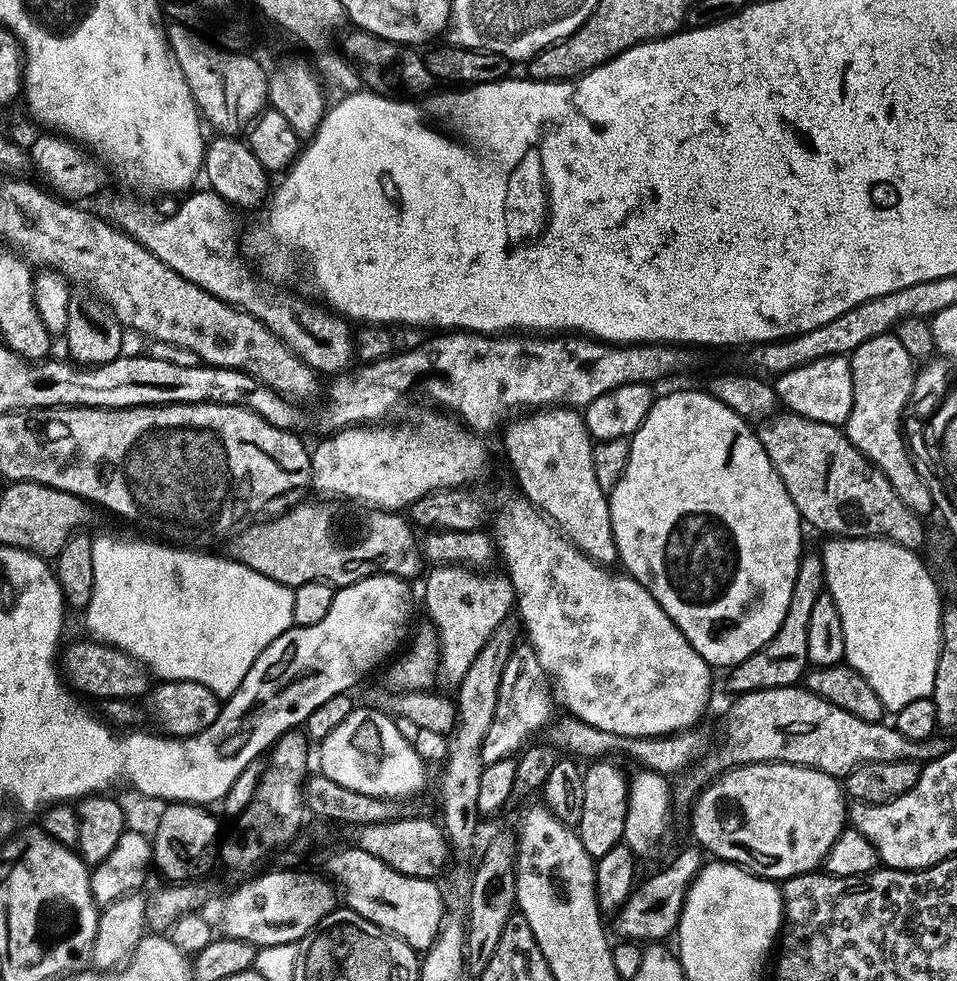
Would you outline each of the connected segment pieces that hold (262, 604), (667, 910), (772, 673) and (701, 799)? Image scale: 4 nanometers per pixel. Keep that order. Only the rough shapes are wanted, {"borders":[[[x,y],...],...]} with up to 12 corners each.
{"borders":[[[93,539],[97,641],[231,694],[294,591],[184,546]],[[691,846],[615,917],[628,942],[675,937],[706,856]],[[823,555],[800,562],[782,630],[727,673],[730,691],[795,688],[810,668]],[[745,764],[693,841],[764,880],[815,873],[846,831],[837,777]]]}

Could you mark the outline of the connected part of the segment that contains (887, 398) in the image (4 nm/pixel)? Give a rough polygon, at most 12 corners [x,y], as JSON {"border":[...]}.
{"border":[[895,334],[850,359],[848,440],[922,518],[934,505],[904,411],[917,361]]}

